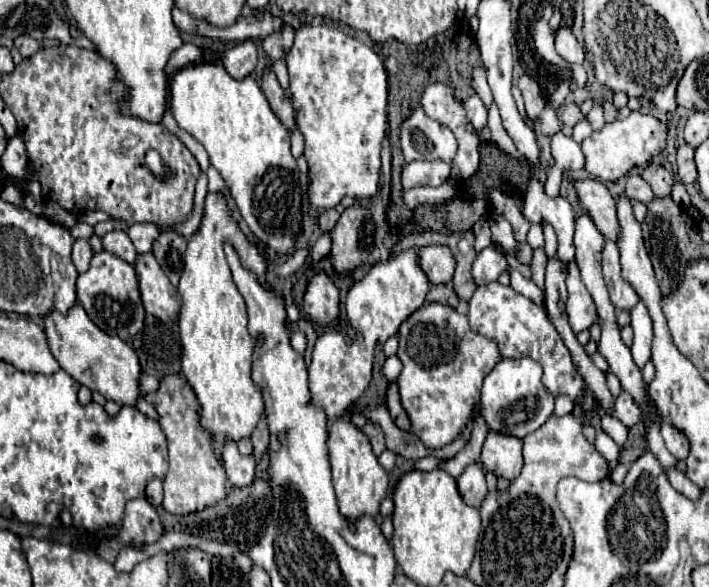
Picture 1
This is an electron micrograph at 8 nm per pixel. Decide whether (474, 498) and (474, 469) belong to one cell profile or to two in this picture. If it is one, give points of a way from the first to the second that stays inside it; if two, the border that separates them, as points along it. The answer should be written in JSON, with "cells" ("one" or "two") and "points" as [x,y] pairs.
{"cells":"one","points":[[476,484]]}

